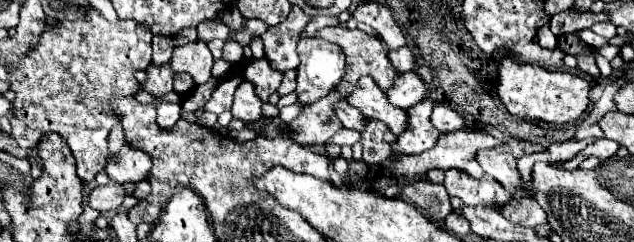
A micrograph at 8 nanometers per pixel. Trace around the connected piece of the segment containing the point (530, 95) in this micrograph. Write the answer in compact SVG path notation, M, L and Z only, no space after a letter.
M502 57L500 67L496 71L496 95L504 103L510 115L524 119L524 121L544 121L544 123L554 123L562 125L568 121L576 121L588 107L588 91L590 85L586 79L580 79L578 75L572 73L562 73L562 71L548 71L538 65L530 63L520 63L514 57Z

